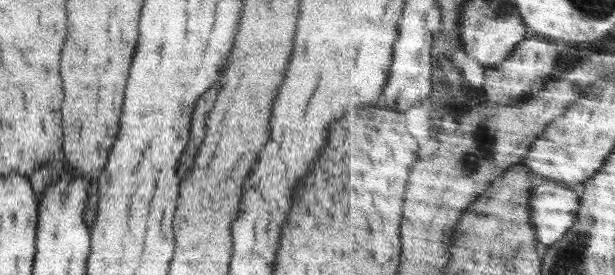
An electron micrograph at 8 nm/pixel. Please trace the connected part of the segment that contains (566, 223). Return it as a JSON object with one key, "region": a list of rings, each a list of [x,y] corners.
{"region":[[[543,181],[534,187],[532,218],[542,246],[560,242],[575,225],[581,209],[582,193],[562,182]]]}

